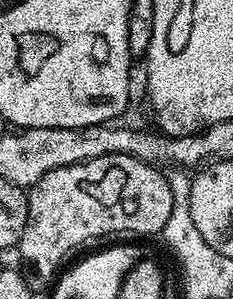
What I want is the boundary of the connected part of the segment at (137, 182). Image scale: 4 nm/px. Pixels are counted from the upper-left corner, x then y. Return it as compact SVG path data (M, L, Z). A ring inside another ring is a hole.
M121 153L102 155L70 167L58 167L42 175L42 179L27 190L27 195L28 222L26 231L18 237L18 253L24 256L26 264L33 265L40 273L54 272L67 253L74 252L79 245L95 237L108 237L111 233L163 234L166 219L170 219L170 211L174 207L174 195L167 176L157 166Z

